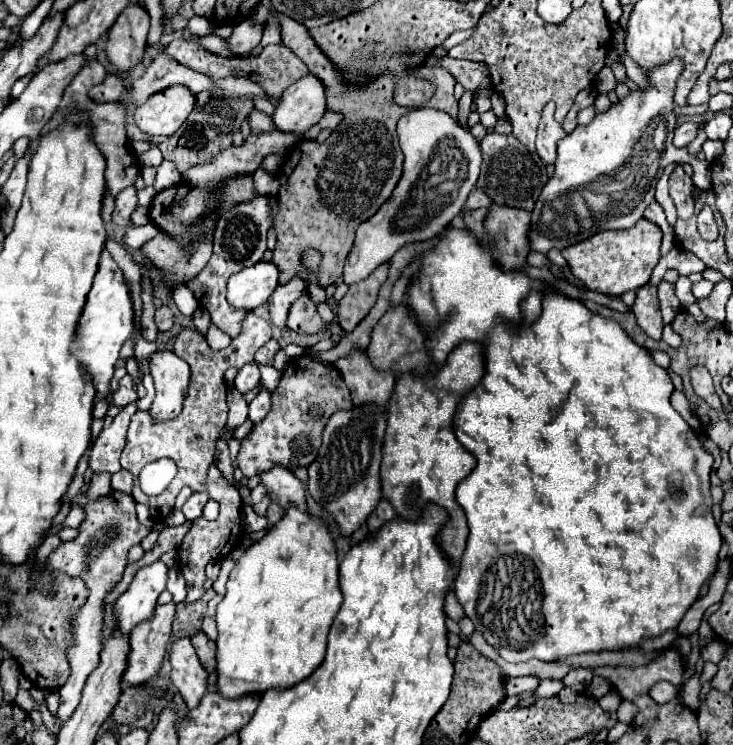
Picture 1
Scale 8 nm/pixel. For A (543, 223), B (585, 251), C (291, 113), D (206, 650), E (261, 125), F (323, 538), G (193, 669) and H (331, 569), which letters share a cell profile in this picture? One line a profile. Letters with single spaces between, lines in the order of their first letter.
A
B
C
D
E
F H
G

